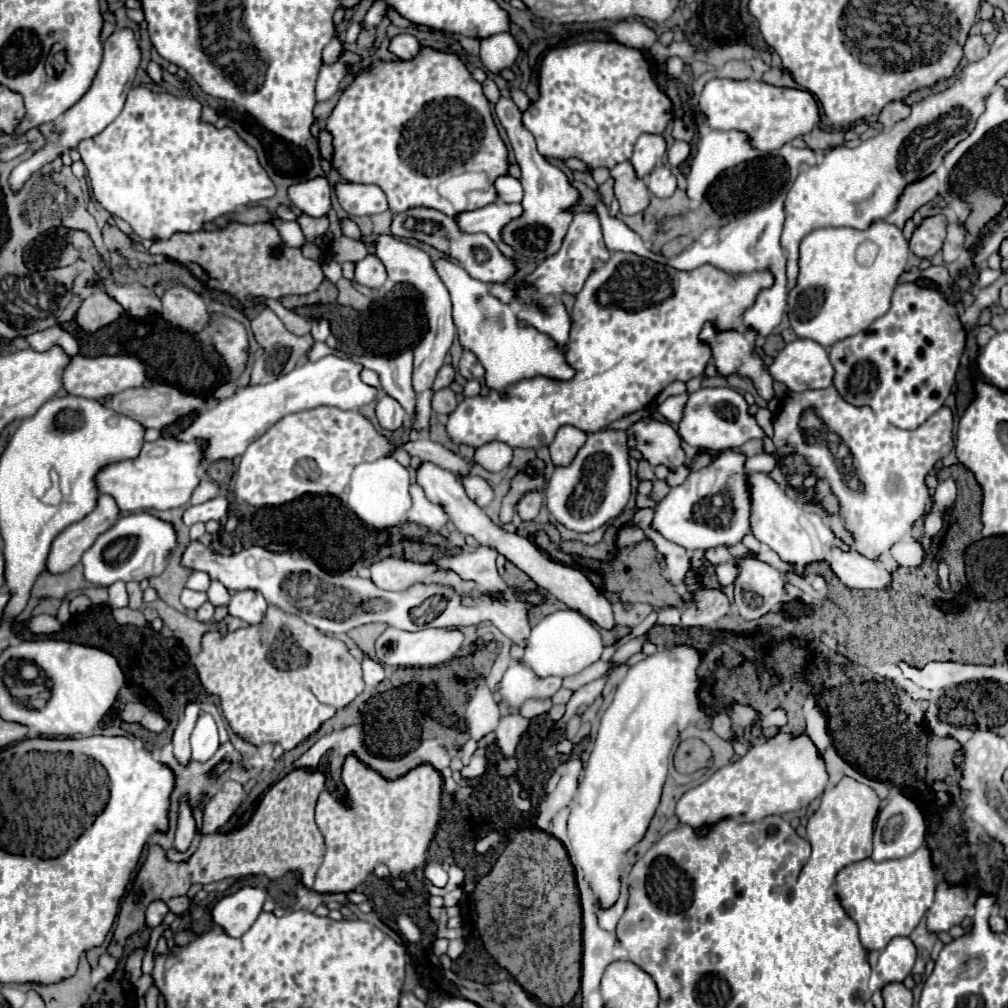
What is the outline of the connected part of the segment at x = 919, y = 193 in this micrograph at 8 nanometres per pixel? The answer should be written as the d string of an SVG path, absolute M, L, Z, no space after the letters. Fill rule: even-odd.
M930 175L930 179L924 179L922 183L914 183L914 187L906 187L906 195L898 201L898 207L894 213L886 217L886 223L892 223L900 229L904 229L904 223L914 217L914 213L932 201L938 195L938 181L936 175Z

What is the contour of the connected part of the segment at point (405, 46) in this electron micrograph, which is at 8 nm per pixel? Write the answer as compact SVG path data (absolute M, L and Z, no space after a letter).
M398 35L390 41L390 51L396 53L400 59L412 59L420 51L420 41L414 35Z

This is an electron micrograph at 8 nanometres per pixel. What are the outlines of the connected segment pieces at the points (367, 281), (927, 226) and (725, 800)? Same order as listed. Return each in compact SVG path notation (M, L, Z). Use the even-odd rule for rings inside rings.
M368 255L366 259L356 263L356 275L354 279L360 285L366 285L370 289L378 289L386 283L386 269L382 265L382 261L374 255Z
M942 215L924 219L922 225L912 235L910 251L916 253L918 257L930 259L936 251L942 249L944 237L946 237L946 219Z
M778 733L766 743L754 745L736 763L718 769L704 783L688 789L676 803L676 817L680 823L690 825L698 835L706 835L708 827L722 819L758 821L766 815L798 811L814 801L824 791L826 783L826 763L816 755L816 747L810 737Z

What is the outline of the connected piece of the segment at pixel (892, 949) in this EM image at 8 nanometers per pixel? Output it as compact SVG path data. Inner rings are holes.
M894 937L884 951L880 951L880 959L876 965L876 981L874 987L882 989L888 983L904 981L910 973L916 959L916 947L908 937Z

